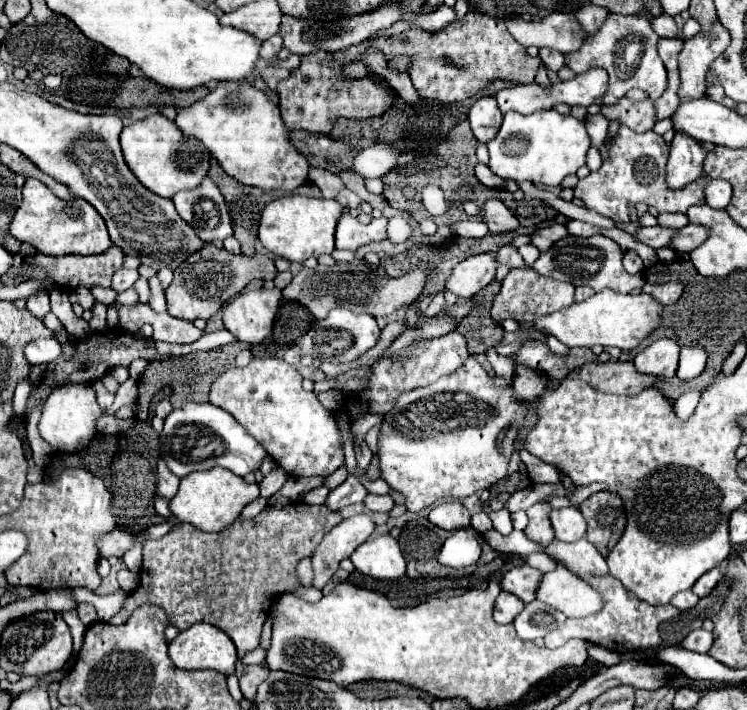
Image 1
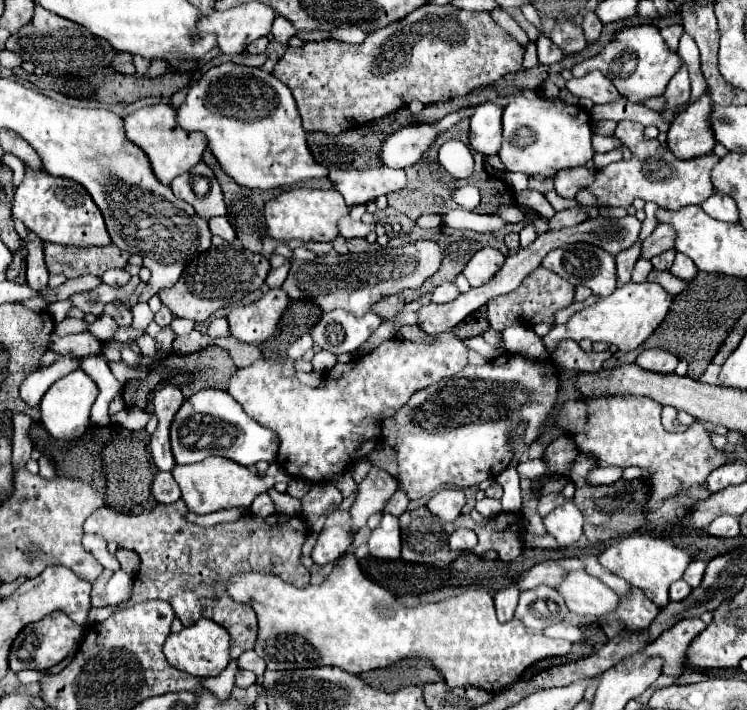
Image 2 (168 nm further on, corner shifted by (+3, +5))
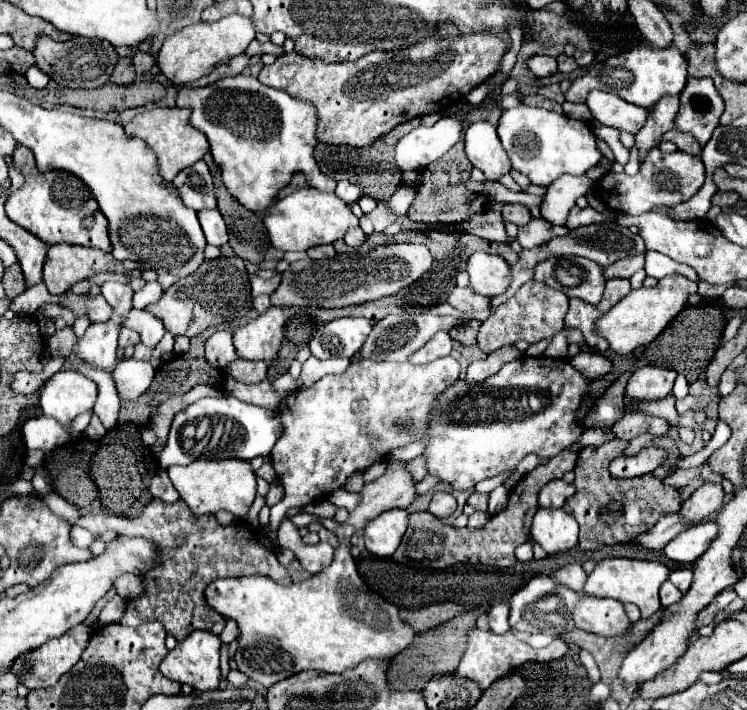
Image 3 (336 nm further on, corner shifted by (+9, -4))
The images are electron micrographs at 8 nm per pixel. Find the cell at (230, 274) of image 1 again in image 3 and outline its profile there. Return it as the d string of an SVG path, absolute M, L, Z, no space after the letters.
M216 258L216 260L204 260L200 268L180 278L176 284L172 284L160 302L146 306L150 314L160 318L164 322L164 328L172 332L174 336L188 336L194 338L196 334L204 332L208 326L216 326L222 322L232 322L236 318L242 318L252 308L252 296L250 296L250 282L248 272L242 262L242 258Z

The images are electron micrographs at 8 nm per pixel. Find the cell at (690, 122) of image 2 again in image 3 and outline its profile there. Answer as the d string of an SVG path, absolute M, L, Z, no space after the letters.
M688 78L680 94L680 110L674 128L690 132L704 146L718 126L722 112L724 100L714 88L714 82L710 78Z

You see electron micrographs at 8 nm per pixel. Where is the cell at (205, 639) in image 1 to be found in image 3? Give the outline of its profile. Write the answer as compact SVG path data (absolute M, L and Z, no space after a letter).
M194 630L184 642L178 642L174 650L168 652L168 656L160 664L160 672L180 684L190 684L194 690L206 692L216 690L220 684L220 638L212 632Z

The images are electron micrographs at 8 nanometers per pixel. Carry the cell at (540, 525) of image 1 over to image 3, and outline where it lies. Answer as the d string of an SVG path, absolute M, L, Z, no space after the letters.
M552 480L544 486L544 490L540 492L540 506L546 506L546 508L562 508L564 500L570 498L572 494L576 492L576 486L574 484L566 484L564 480Z

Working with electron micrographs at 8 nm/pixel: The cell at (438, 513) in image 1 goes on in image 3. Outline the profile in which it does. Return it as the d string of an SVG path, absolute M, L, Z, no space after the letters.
M436 492L428 508L428 512L434 514L436 518L448 518L454 514L454 510L456 510L456 498L448 492Z

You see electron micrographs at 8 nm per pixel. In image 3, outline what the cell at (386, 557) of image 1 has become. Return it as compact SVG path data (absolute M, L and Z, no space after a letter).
M386 510L364 526L364 542L366 550L376 556L392 556L402 542L404 530L408 528L408 512L406 510Z

